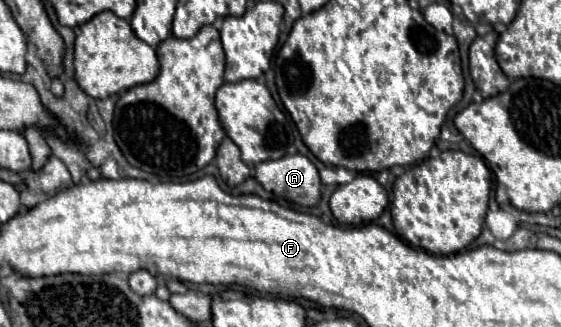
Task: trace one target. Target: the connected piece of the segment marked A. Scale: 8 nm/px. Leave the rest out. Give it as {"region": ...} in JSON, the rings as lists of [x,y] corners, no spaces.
{"region":[[[300,153],[258,163],[254,177],[266,191],[290,203],[312,207],[320,199],[322,181],[318,177],[318,169]]]}

